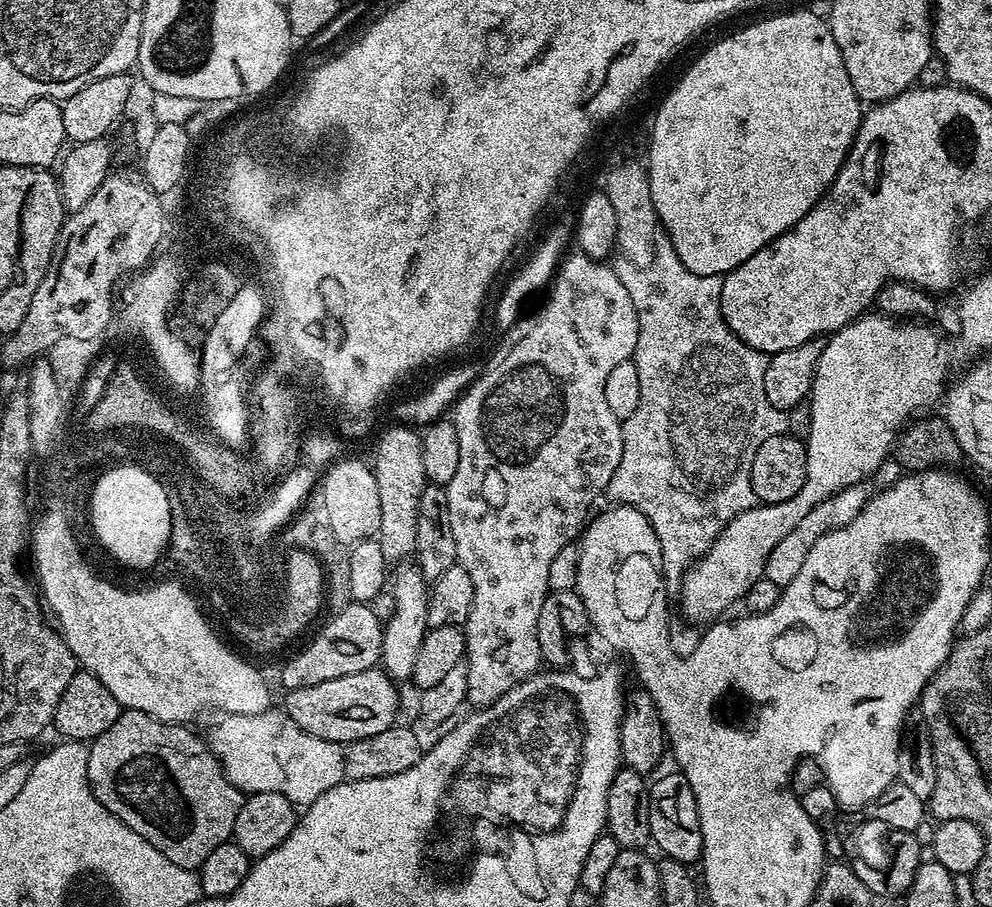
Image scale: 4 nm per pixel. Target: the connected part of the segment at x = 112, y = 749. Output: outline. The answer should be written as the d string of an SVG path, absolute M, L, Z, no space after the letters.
M123 709L118 722L88 744L88 785L94 798L98 798L110 814L126 822L130 830L142 834L142 838L166 854L174 866L198 870L213 850L232 840L234 822L246 796L224 777L220 759L212 753L205 737L195 736L192 731L183 724L158 722L158 718L142 714L142 710Z

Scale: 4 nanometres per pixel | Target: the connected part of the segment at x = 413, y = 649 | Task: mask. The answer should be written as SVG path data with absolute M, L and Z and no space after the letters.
M404 562L395 569L390 580L394 596L393 616L384 624L384 641L380 651L380 664L385 672L397 682L407 681L414 670L414 658L418 658L418 646L428 633L428 589L429 581L424 579L415 563Z

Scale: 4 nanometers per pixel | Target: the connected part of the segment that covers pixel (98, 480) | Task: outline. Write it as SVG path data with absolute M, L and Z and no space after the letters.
M134 464L112 466L95 477L90 502L92 528L101 546L118 563L128 568L148 568L165 555L171 538L171 506L156 476Z

